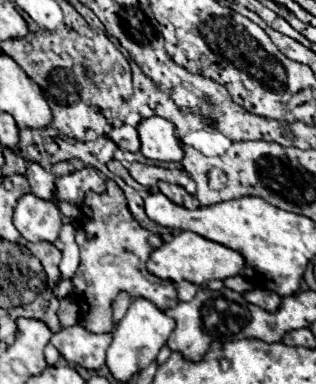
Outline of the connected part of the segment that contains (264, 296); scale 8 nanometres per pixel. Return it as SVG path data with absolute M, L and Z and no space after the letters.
M254 288L254 290L248 290L242 294L248 302L268 310L268 312L274 312L278 306L280 306L280 296L272 290L266 290L266 288Z

